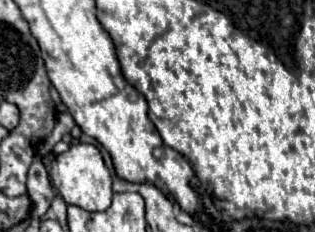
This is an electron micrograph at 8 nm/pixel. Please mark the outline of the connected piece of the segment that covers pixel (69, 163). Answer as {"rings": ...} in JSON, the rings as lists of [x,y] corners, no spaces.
{"rings":[[[71,144],[71,148],[51,162],[51,180],[57,192],[63,196],[67,204],[75,204],[89,212],[103,212],[111,206],[111,172],[103,162],[103,156],[93,144]]]}

